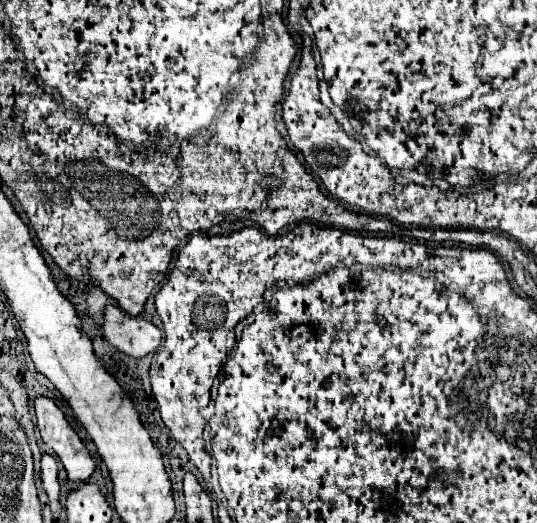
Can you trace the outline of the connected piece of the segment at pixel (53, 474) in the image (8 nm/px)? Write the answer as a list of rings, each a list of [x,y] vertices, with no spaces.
[[[43,454],[41,458],[41,480],[43,488],[47,490],[49,498],[53,502],[59,502],[59,478],[57,478],[57,460],[49,454]]]

